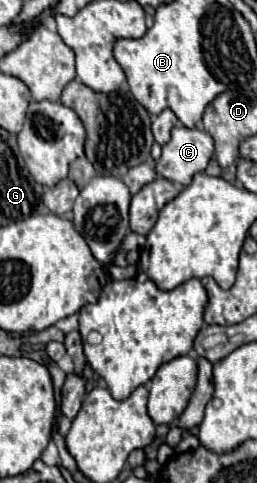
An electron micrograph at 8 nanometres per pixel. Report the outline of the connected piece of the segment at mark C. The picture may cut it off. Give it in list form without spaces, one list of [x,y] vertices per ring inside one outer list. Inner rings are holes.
[[[176,125],[172,139],[162,147],[156,173],[180,187],[188,187],[196,173],[206,171],[212,155],[214,139],[206,131]]]

